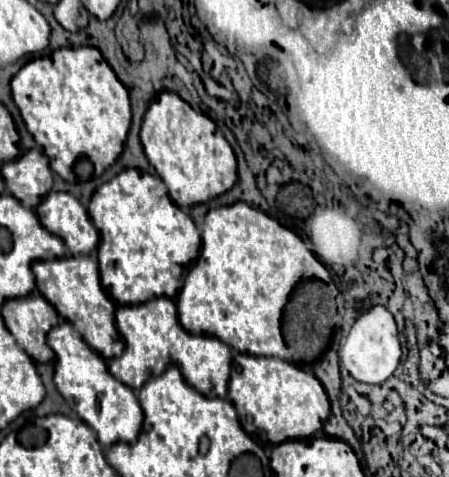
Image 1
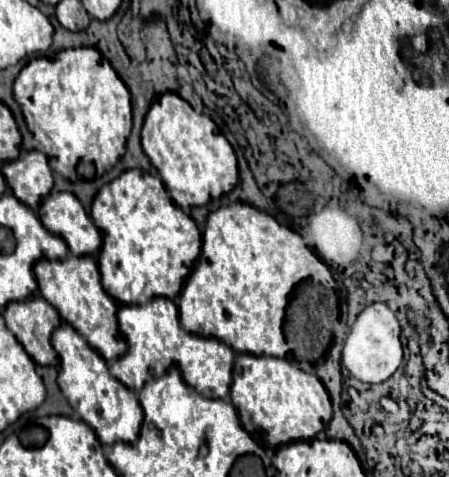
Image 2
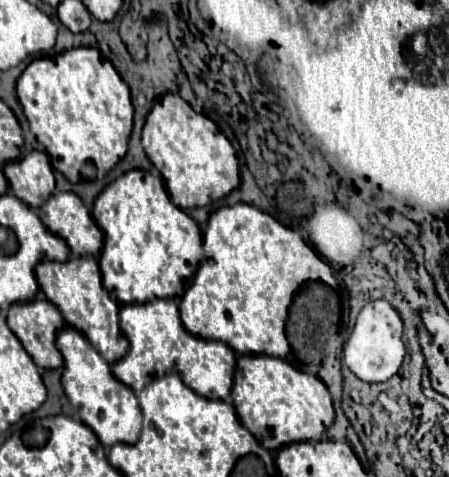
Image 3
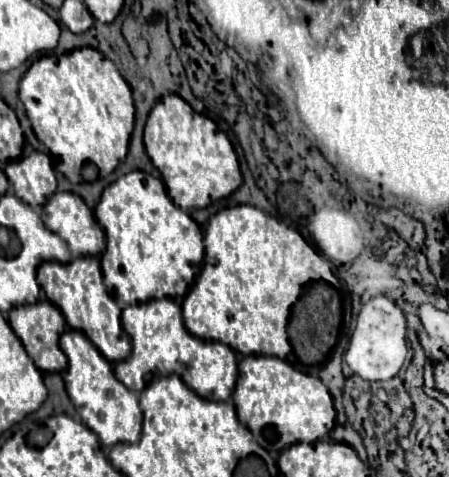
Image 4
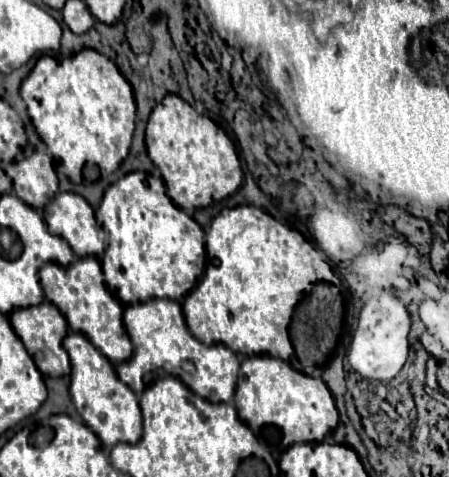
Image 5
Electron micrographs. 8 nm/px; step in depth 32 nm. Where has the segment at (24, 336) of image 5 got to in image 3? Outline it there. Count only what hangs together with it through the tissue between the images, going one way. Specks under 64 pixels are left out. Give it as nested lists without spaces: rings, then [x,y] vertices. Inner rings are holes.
[[[36,298],[34,302],[26,302],[26,304],[12,304],[8,308],[6,314],[8,326],[12,328],[12,332],[18,336],[18,340],[24,344],[24,350],[30,354],[30,358],[34,360],[34,364],[38,368],[60,368],[64,366],[64,358],[60,354],[60,350],[56,348],[56,332],[60,332],[64,328],[64,318],[60,316],[58,308],[48,302],[46,298]]]

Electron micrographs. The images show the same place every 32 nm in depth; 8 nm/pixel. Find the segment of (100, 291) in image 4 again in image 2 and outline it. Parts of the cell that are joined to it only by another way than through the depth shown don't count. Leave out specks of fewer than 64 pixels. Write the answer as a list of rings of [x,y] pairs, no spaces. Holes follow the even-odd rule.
[[[100,250],[96,254],[70,256],[64,262],[42,260],[36,264],[34,274],[40,294],[60,312],[60,316],[72,328],[76,328],[76,332],[80,332],[92,344],[92,348],[96,348],[96,352],[100,352],[100,356],[104,356],[108,364],[112,364],[126,352],[128,344],[118,330],[118,320],[116,320],[118,306],[102,288],[98,258],[100,258]]]

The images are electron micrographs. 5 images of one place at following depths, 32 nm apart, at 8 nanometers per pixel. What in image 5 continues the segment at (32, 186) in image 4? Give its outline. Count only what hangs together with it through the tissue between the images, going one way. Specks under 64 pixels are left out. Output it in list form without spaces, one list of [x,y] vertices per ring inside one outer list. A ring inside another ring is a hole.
[[[34,152],[30,158],[10,164],[6,172],[16,196],[36,210],[42,210],[58,192],[56,168],[44,152]]]

